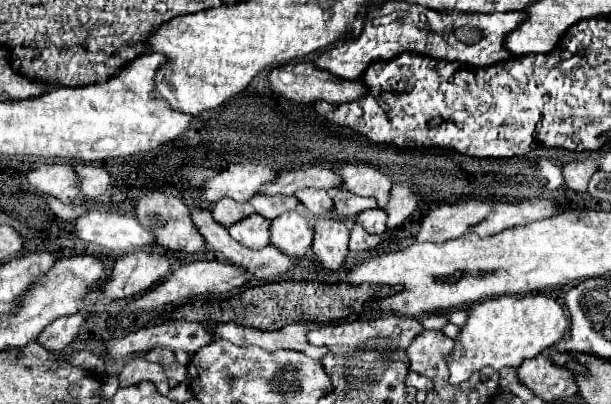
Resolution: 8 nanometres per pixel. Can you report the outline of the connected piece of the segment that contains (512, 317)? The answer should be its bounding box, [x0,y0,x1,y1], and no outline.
[445,294,569,384]

